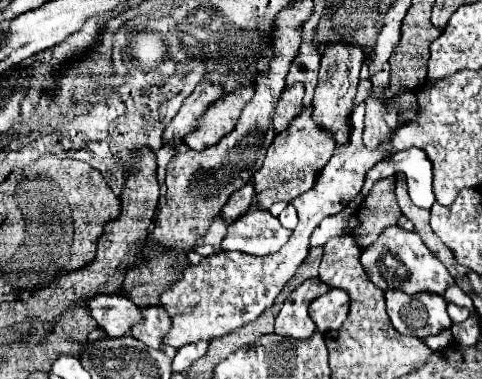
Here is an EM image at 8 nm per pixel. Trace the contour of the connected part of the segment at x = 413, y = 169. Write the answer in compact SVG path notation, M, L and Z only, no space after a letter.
M417 147L405 149L401 153L395 153L395 157L379 161L367 173L367 181L363 185L363 197L367 197L373 183L398 172L407 175L407 187L409 187L411 201L421 209L431 209L431 205L435 203L435 195L431 187L433 165L429 163L427 155Z

